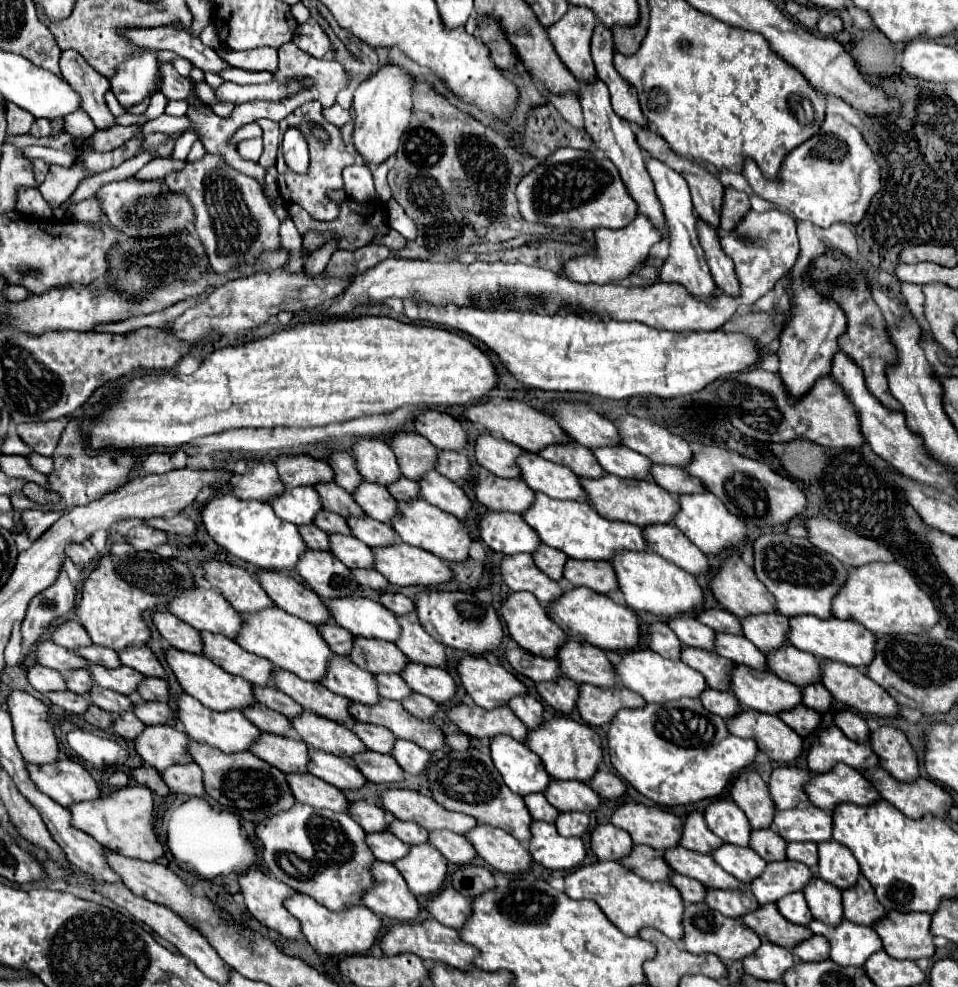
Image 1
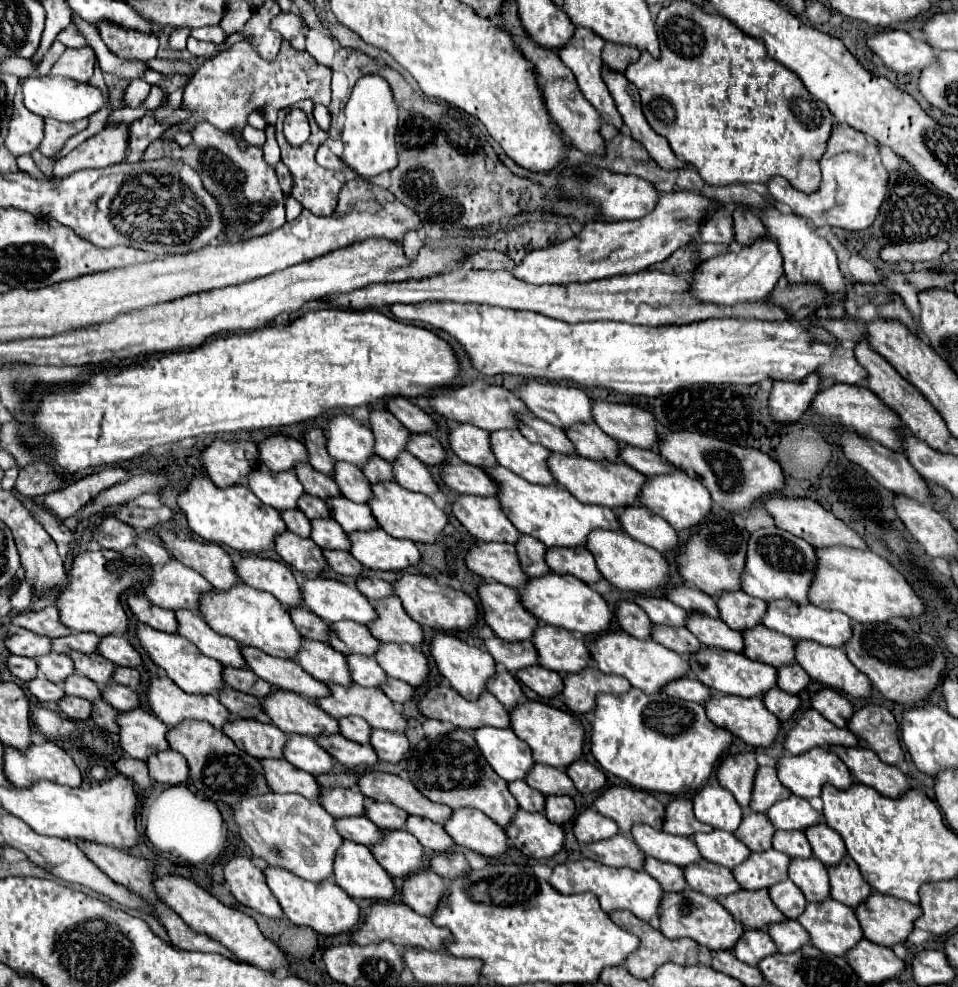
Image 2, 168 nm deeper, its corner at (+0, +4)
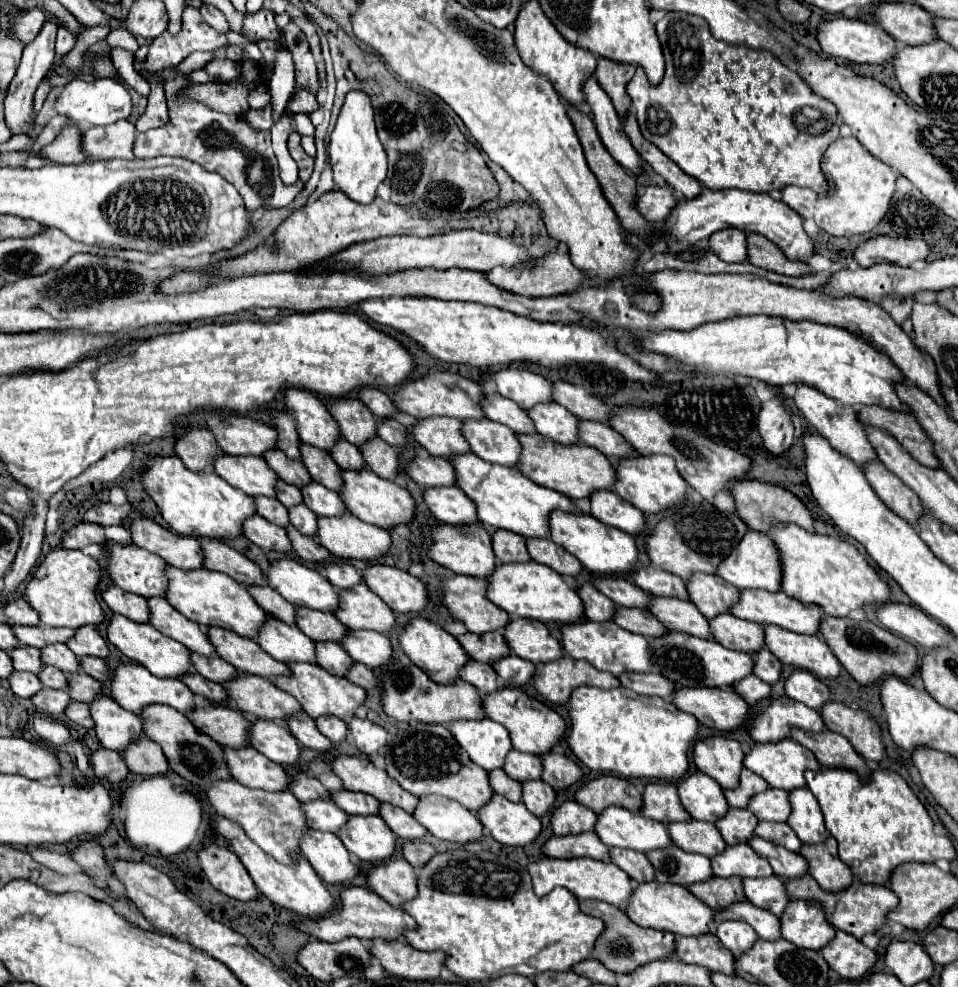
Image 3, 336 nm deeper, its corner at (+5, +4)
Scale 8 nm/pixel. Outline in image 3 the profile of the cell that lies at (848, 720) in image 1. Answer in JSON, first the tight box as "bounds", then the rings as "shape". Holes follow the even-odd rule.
{"bounds":[784,670,830,710],"shape":[[[794,670],[784,682],[784,690],[792,700],[798,700],[814,710],[820,710],[822,704],[830,700],[830,690],[826,684],[806,670]]]}

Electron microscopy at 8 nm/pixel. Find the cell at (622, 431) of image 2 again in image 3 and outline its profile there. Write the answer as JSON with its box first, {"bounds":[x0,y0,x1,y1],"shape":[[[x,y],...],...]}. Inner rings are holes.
{"bounds":[552,380,610,422],"shape":[[[556,380],[552,384],[552,402],[564,406],[568,412],[572,412],[580,420],[596,420],[596,422],[608,422],[610,408],[596,396],[590,396],[584,388]]]}

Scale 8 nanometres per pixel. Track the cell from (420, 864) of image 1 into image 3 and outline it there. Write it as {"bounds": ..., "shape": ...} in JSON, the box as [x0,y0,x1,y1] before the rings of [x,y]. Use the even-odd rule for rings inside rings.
{"bounds":[338,816,396,864],"shape":[[[348,816],[348,822],[338,830],[338,838],[350,854],[366,864],[382,862],[390,858],[396,850],[396,834],[388,832],[388,826],[384,824],[384,820],[380,820],[380,816]]]}

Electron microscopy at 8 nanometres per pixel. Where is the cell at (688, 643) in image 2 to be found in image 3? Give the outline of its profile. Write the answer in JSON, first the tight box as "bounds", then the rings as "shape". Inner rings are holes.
{"bounds":[612,606,666,636],"shape":[[[616,606],[612,622],[616,622],[624,630],[630,630],[642,636],[662,636],[666,632],[664,624],[660,624],[648,610],[640,610],[640,608]]]}

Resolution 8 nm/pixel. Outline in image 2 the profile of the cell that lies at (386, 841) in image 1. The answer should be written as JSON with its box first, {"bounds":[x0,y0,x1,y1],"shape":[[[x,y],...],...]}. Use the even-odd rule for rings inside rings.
{"bounds":[337,816,383,846],"shape":[[[357,816],[357,820],[337,820],[337,830],[351,842],[363,846],[375,846],[383,840],[383,830],[377,828],[367,816]]]}

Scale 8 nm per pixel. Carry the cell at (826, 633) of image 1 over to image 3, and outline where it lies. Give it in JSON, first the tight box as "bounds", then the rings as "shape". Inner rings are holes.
{"bounds":[730,590,820,634],"shape":[[[740,590],[738,602],[730,606],[730,614],[756,624],[774,624],[800,634],[816,634],[820,622],[820,608],[816,608],[814,604],[802,604],[792,596],[784,596],[784,592],[764,592],[764,590]]]}

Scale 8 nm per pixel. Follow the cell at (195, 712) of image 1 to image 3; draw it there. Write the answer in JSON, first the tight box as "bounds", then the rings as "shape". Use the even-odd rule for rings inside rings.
{"bounds":[110,664,194,714],"shape":[[[118,664],[116,670],[110,676],[110,696],[116,700],[122,708],[140,714],[146,704],[166,704],[176,708],[182,714],[188,714],[194,710],[194,694],[182,680],[170,680],[170,678],[158,678],[152,676],[146,668],[140,668],[140,664]]]}

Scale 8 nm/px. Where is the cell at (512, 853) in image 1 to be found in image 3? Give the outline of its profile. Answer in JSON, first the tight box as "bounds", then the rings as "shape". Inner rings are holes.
{"bounds":[412,794,482,844],"shape":[[[438,794],[420,796],[412,816],[436,838],[468,844],[482,838],[482,824],[462,804]]]}

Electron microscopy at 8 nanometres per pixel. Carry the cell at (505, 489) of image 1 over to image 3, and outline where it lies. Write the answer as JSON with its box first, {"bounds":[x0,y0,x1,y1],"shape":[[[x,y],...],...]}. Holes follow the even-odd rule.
{"bounds":[404,458,454,486],"shape":[[[414,458],[404,470],[420,486],[454,486],[454,468],[446,458]]]}

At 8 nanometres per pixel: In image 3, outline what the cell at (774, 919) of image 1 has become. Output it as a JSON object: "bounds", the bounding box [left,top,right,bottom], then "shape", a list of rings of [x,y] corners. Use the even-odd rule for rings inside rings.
{"bounds":[688,876,744,912],"shape":[[[710,876],[704,882],[696,882],[688,886],[690,892],[702,900],[704,904],[708,904],[714,912],[720,912],[726,908],[726,904],[736,902],[736,900],[744,900],[742,888],[740,888],[740,878],[738,876],[728,876],[728,878],[720,878],[720,876]]]}

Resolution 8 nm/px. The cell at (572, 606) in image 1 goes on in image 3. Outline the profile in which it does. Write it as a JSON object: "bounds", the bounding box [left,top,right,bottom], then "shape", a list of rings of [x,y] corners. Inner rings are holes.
{"bounds":[486,560,584,624],"shape":[[[534,560],[524,564],[514,562],[496,564],[494,572],[488,576],[486,598],[494,602],[498,608],[506,610],[510,616],[522,616],[540,622],[558,622],[558,624],[570,624],[584,618],[582,612],[584,606],[580,596],[566,586],[566,582],[558,572]]]}

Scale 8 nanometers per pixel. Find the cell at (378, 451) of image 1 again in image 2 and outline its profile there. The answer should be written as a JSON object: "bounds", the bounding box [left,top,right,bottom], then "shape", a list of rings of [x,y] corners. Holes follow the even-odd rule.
{"bounds":[325,414,375,466],"shape":[[[341,414],[331,418],[325,432],[329,454],[335,460],[365,466],[375,456],[375,436],[367,426],[353,422],[351,416]]]}

